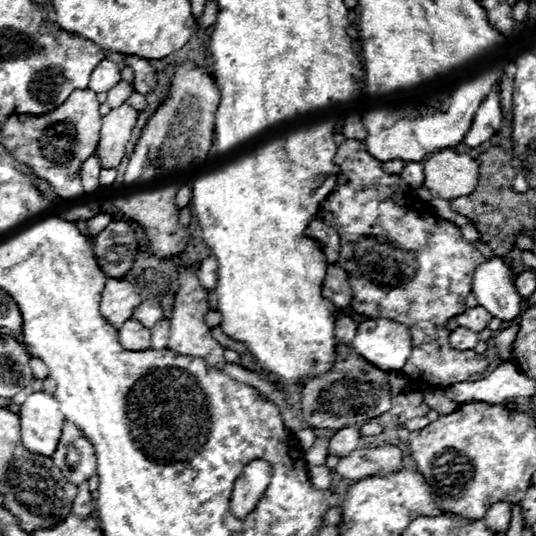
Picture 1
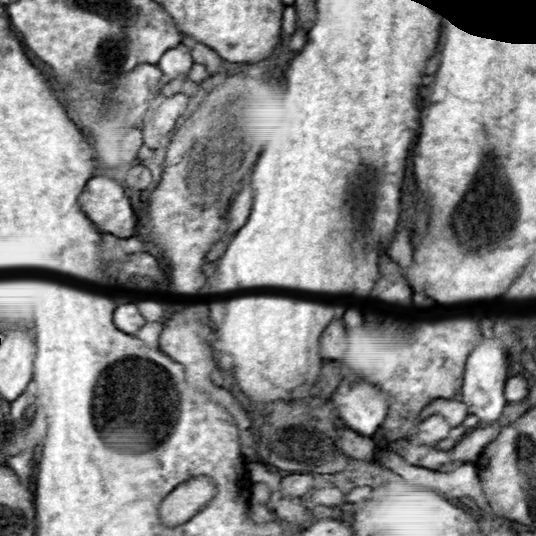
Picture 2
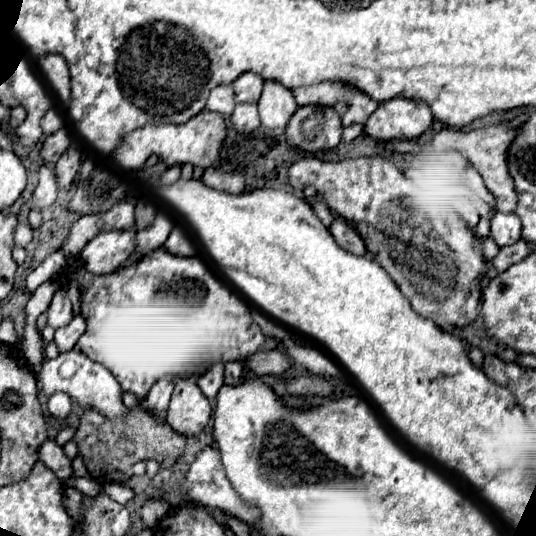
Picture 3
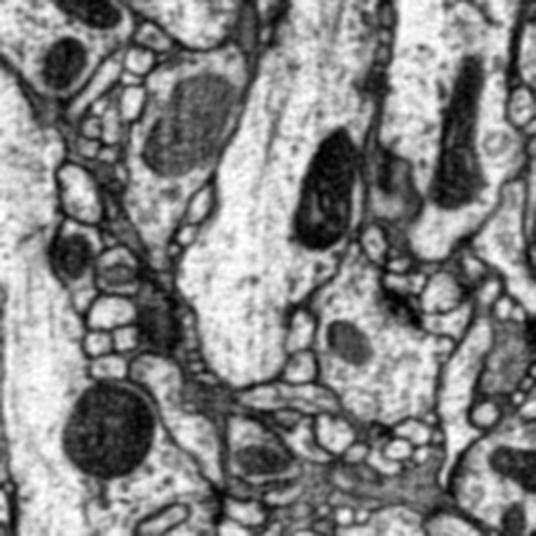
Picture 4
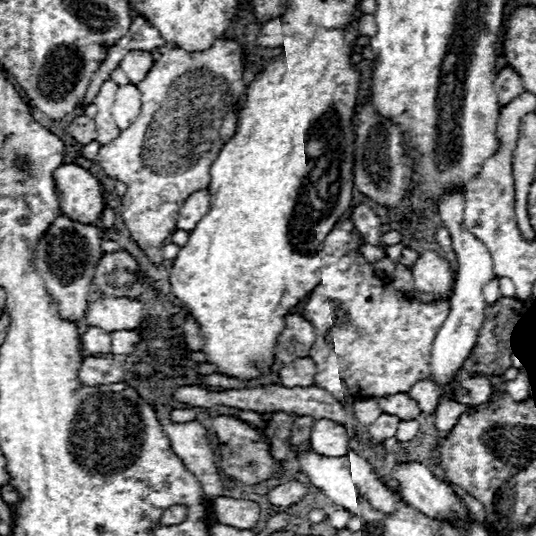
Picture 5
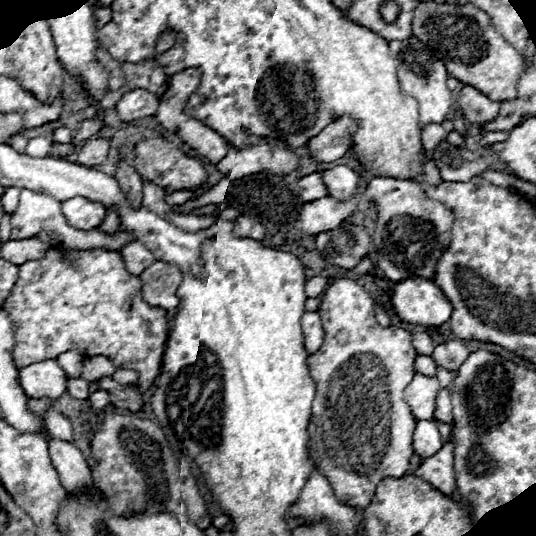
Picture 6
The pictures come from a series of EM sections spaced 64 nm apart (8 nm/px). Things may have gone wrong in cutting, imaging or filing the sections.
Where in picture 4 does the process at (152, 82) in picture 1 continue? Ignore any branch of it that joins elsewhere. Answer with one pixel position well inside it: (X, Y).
(149, 34)

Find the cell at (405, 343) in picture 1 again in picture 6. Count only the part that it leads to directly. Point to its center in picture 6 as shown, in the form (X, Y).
(80, 213)

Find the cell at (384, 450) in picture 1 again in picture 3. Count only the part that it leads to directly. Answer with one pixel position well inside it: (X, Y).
(54, 145)

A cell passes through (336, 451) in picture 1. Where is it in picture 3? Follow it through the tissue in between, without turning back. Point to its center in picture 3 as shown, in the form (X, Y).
(65, 171)

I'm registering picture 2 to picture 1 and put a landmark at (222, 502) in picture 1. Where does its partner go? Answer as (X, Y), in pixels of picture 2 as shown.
(157, 502)

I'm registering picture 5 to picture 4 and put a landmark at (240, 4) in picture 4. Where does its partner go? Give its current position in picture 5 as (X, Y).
(237, 6)

